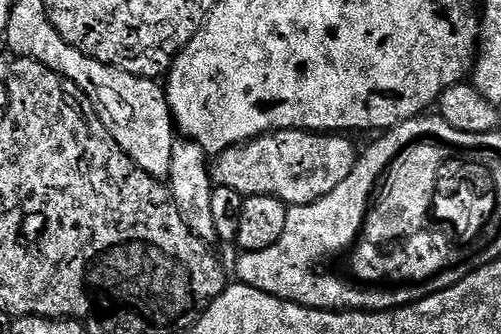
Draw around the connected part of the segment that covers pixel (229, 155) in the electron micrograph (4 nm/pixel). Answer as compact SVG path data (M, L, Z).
M274 130L271 134L262 134L260 138L252 138L250 142L240 146L227 148L212 159L213 185L235 188L235 192L239 192L245 198L275 196L283 200L288 207L323 200L323 196L339 188L339 184L343 184L343 180L351 176L351 168L355 168L359 157L359 146L356 146L349 138L352 137L341 132L314 132L312 130Z

